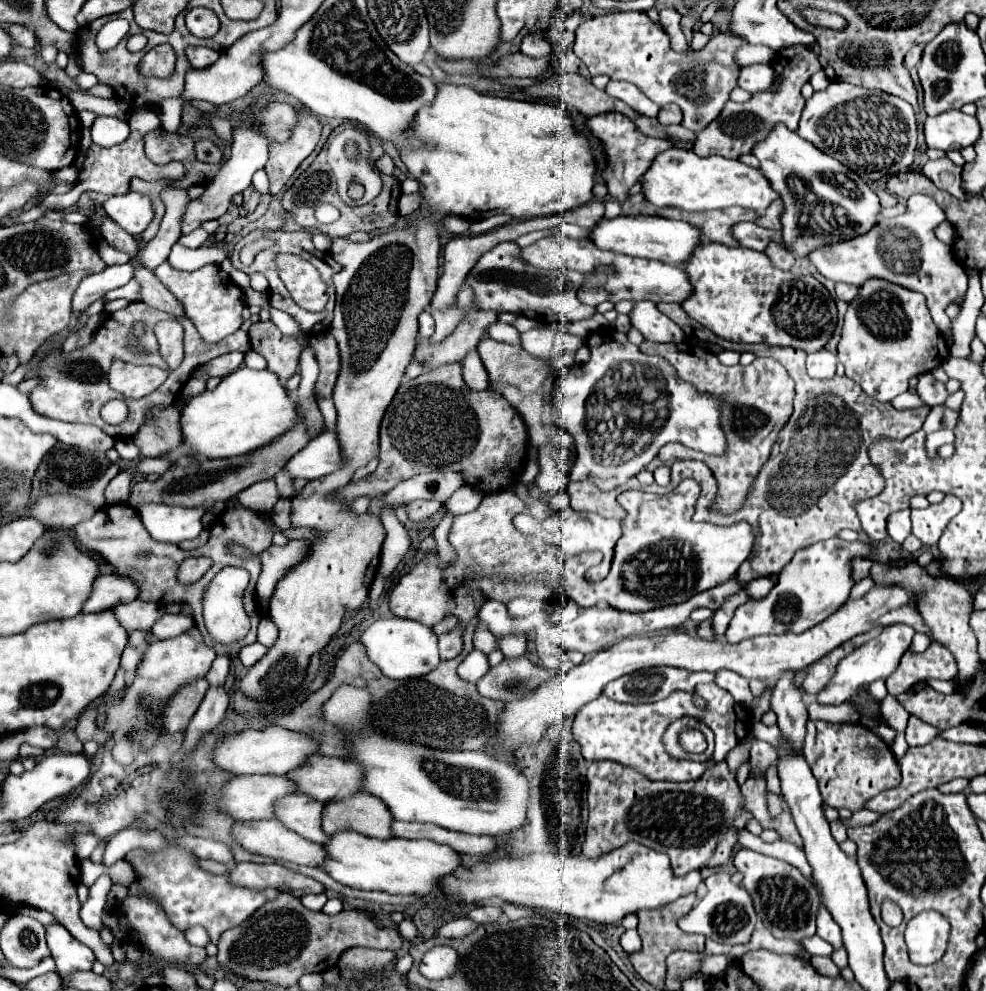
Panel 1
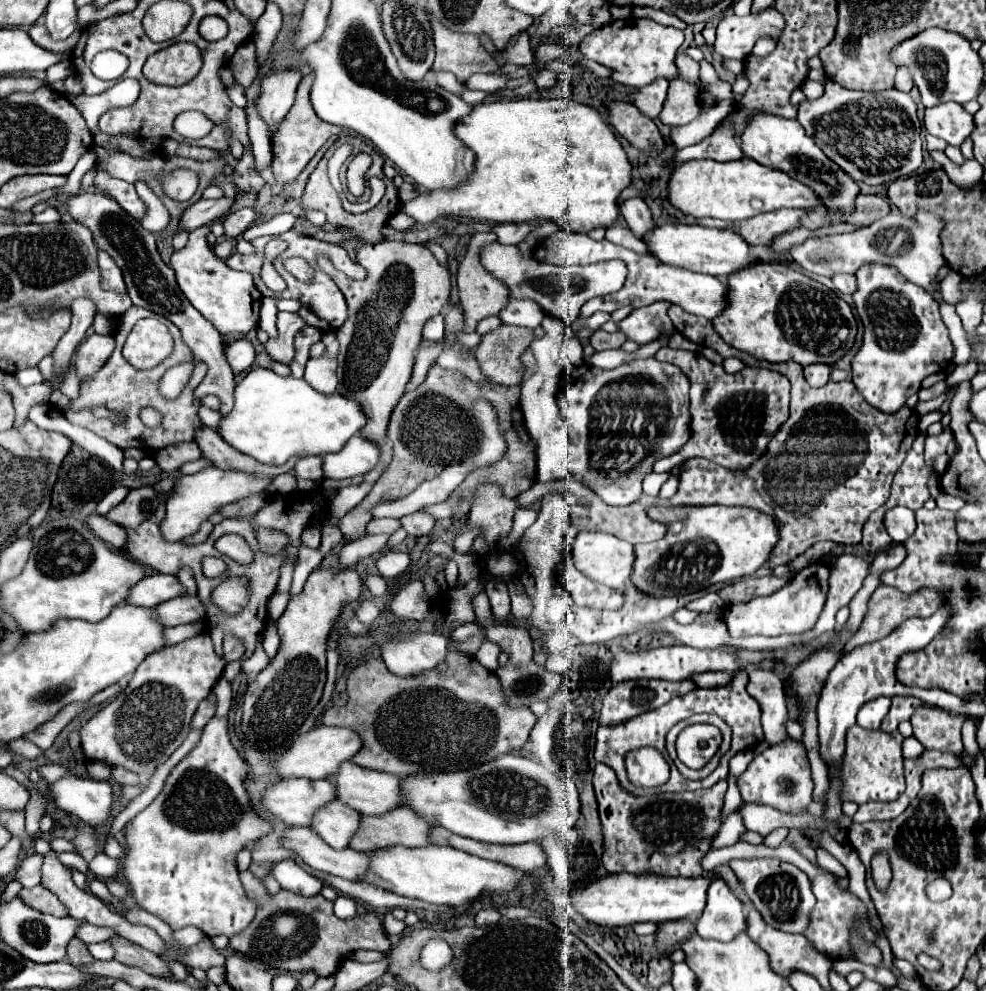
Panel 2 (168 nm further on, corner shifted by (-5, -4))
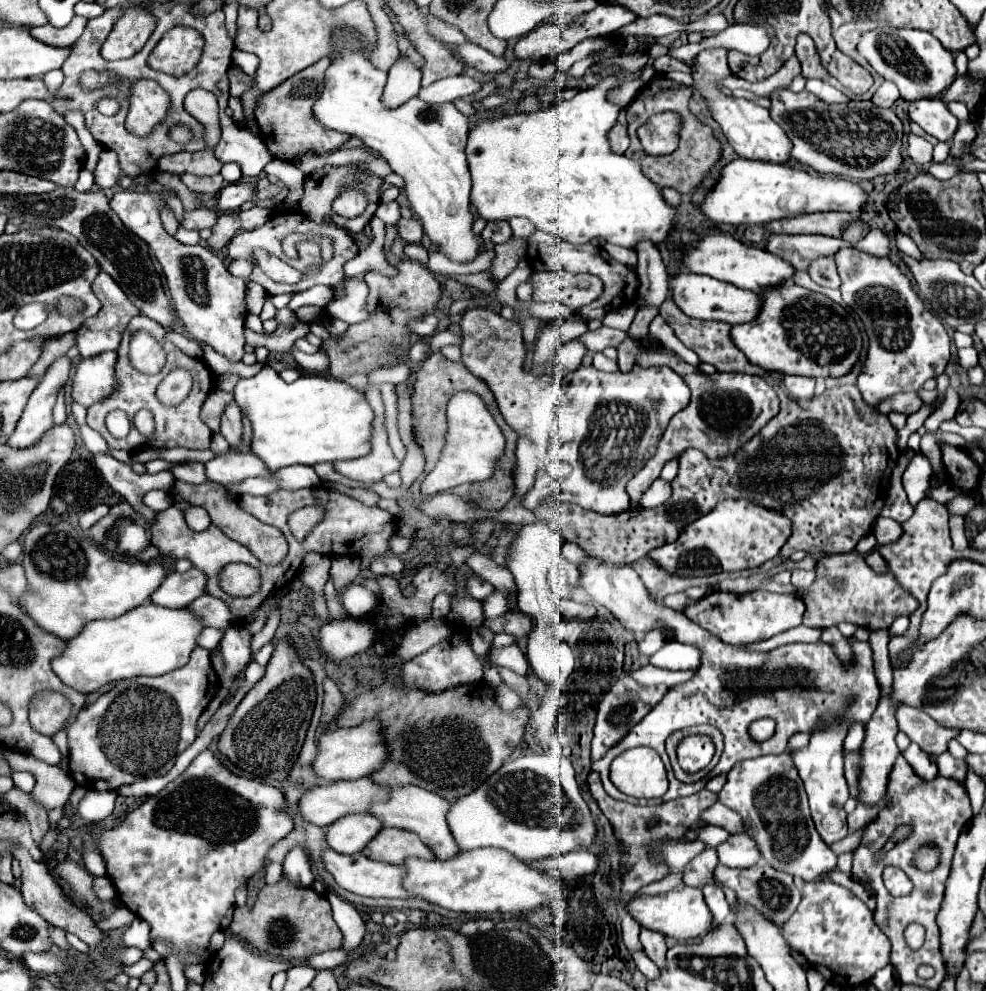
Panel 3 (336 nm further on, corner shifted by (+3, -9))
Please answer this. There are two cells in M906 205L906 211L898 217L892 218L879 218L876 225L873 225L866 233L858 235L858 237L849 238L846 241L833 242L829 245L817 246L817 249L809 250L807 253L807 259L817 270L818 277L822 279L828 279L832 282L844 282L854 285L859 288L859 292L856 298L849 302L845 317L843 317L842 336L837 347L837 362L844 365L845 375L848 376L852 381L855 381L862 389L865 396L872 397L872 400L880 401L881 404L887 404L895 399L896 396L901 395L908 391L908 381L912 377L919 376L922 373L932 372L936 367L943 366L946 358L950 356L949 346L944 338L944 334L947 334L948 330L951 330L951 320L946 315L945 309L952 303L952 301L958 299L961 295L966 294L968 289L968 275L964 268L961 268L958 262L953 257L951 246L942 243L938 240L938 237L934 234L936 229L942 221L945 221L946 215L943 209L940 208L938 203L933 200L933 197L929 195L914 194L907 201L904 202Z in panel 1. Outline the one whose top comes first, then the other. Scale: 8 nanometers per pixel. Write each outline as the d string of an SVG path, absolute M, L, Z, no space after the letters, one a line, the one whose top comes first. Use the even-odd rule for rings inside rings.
M914 194L907 201L906 211L898 217L879 218L866 233L846 241L833 242L809 250L807 259L817 270L818 277L832 282L844 282L860 288L868 278L885 279L922 293L934 324L941 333L951 330L951 320L945 309L966 294L968 275L953 257L951 246L942 243L934 234L946 215L929 195Z
M868 278L859 288L856 298L849 302L845 317L843 317L842 336L837 347L837 362L844 365L845 375L855 381L865 396L872 400L887 404L896 396L908 391L908 381L922 373L932 372L936 367L943 366L950 356L949 346L934 324L922 293L896 285L885 279Z

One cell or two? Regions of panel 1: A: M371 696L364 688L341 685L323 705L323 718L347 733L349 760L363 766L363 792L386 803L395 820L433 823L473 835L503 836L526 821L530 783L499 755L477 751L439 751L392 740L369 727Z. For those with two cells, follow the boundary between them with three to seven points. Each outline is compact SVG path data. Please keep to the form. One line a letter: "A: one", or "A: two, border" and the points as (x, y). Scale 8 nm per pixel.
A: one

